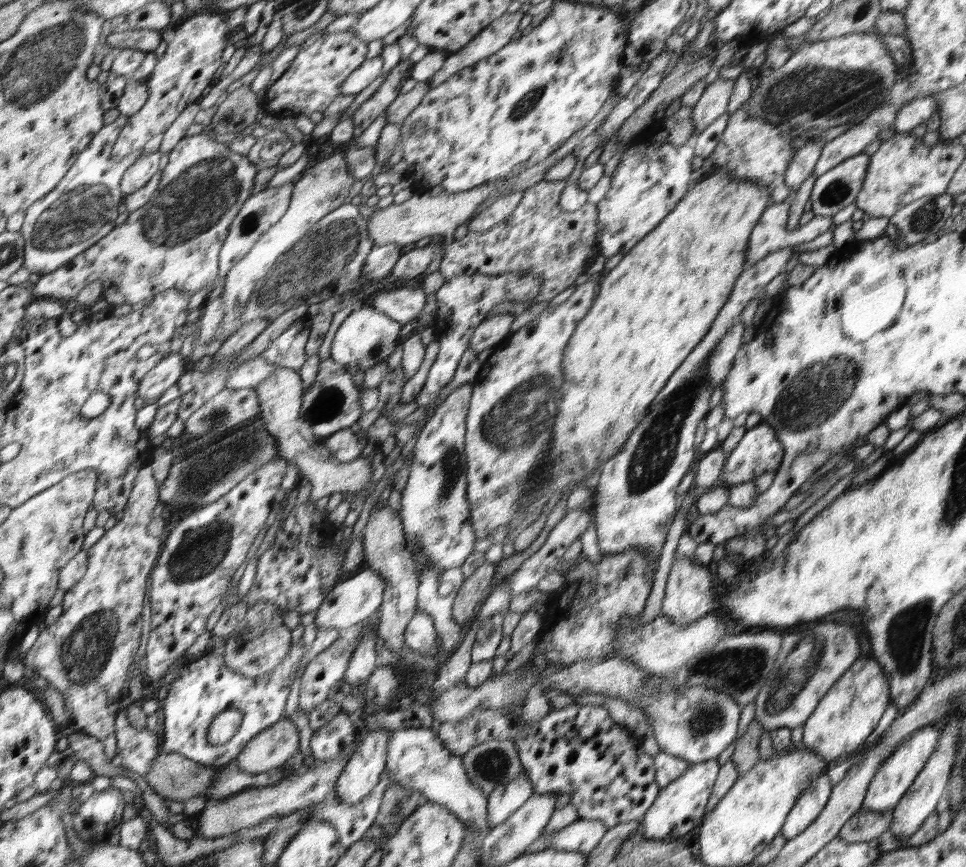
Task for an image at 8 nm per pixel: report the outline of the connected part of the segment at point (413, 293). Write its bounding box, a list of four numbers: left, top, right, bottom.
[370,288,428,324]

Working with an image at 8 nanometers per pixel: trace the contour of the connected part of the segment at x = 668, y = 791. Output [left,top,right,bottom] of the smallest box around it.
[640,758,720,841]

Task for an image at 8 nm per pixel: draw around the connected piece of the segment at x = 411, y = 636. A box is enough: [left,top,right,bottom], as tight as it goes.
[402,610,438,657]

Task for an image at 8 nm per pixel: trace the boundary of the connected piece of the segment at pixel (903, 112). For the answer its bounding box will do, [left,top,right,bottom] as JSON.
[892,96,938,133]

